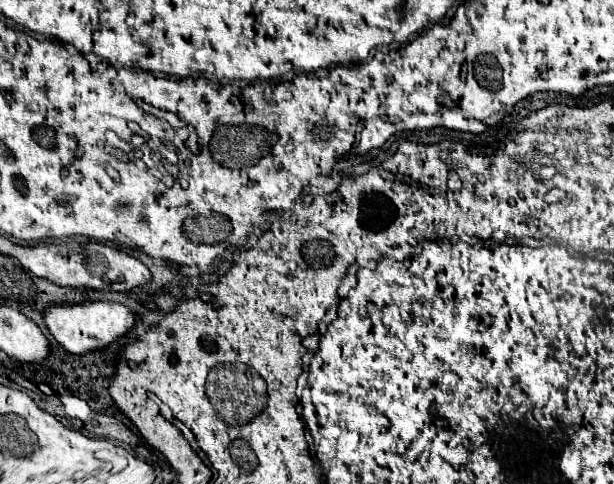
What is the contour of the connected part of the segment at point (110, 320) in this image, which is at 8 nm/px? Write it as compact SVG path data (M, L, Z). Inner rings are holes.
M82 302L82 304L50 304L44 308L44 324L60 346L72 354L86 354L108 346L122 338L134 324L134 314L114 302Z

